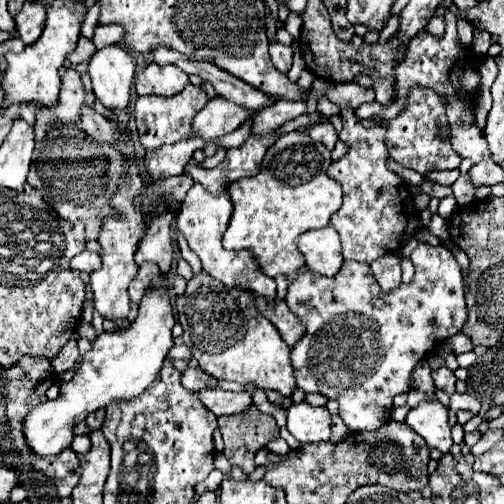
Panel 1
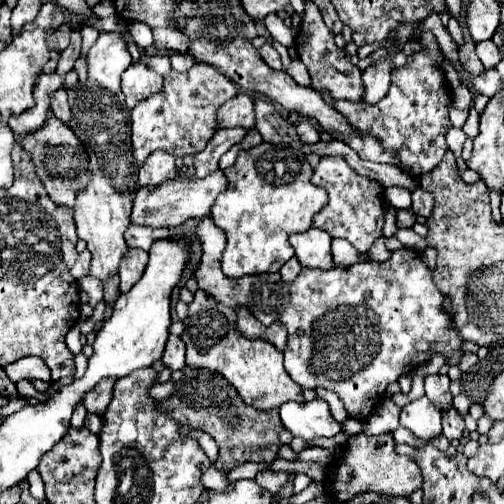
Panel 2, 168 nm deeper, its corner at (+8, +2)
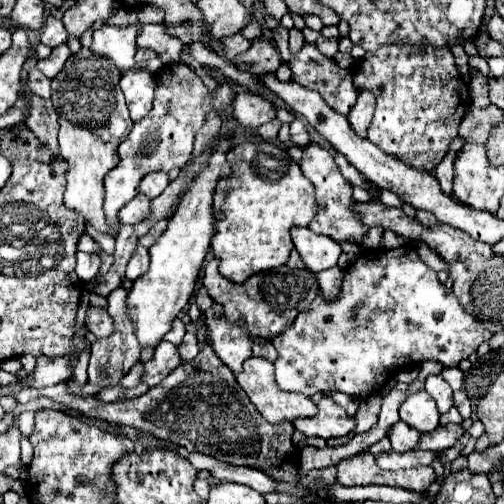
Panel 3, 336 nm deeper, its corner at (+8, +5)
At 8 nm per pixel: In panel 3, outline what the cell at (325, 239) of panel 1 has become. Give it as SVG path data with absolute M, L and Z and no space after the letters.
M292 227L292 241L306 267L314 273L336 265L342 249L330 237L312 233L308 227Z

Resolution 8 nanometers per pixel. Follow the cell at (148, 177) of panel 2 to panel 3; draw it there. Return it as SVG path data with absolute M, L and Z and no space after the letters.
M152 171L140 181L140 193L148 195L150 199L158 197L164 191L164 187L168 187L168 173L164 171Z

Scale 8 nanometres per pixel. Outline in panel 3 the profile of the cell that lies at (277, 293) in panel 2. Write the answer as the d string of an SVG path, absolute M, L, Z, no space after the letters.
M210 259L204 267L204 277L202 283L208 289L210 297L214 303L220 303L226 311L226 317L230 321L238 321L240 317L246 319L248 331L252 335L272 339L280 335L292 321L294 317L304 311L316 297L316 283L310 281L310 275L300 269L288 269L286 265L280 269L270 269L256 273L248 277L242 285L228 281L220 271L218 271L220 259Z

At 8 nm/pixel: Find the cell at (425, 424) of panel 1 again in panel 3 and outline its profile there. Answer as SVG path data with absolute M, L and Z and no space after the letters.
M426 391L412 393L400 407L400 419L420 433L430 433L438 427L440 413L436 409L436 401L428 397Z

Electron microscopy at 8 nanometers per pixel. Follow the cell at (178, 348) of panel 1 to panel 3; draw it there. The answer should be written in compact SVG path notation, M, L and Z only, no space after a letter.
M162 341L156 351L154 351L154 357L152 361L144 363L144 369L146 369L146 375L144 375L144 383L150 385L150 387L156 387L170 371L174 371L178 365L180 365L180 353L178 353L178 347L174 343L168 343L168 341Z

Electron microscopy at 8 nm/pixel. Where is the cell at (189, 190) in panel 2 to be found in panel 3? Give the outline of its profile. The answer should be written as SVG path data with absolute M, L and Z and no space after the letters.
M138 193L128 205L124 205L118 213L120 223L140 223L146 217L150 217L150 199L144 197L144 193Z

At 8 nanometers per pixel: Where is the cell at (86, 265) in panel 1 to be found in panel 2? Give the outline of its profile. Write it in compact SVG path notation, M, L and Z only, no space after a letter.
M84 250L84 252L78 256L76 264L72 266L72 276L76 276L76 280L84 278L84 276L90 272L90 260L92 260L92 256L90 256L88 250Z

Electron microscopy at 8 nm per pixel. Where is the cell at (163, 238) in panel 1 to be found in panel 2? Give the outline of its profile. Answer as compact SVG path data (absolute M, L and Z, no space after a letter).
M132 224L132 226L128 226L124 236L126 236L126 244L130 248L150 250L152 242L160 240L160 238L168 238L170 230L166 230L166 228L140 228L140 226Z

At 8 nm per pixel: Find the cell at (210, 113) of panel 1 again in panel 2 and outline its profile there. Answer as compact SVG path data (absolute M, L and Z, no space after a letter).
M240 92L236 98L228 100L228 104L224 104L218 112L220 116L220 126L222 128L232 128L232 126L240 126L240 128L254 128L256 126L256 112L254 112L254 102L248 94Z

